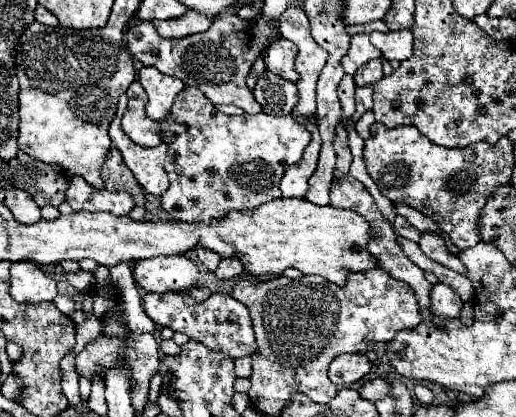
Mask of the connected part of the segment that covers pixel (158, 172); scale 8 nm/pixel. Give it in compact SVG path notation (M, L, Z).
M126 94L120 96L118 112L114 122L110 124L110 138L112 146L120 150L124 164L132 170L138 184L154 196L160 196L160 192L166 190L166 172L164 172L164 158L166 158L166 144L160 144L156 148L142 148L128 140L128 136L120 128L122 112L126 110Z

